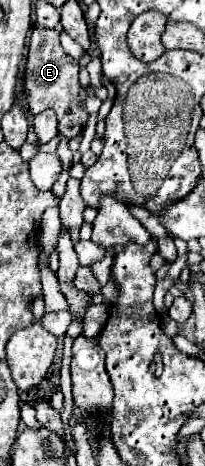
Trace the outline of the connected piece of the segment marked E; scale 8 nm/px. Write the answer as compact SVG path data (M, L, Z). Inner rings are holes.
M32 29L30 35L30 49L28 49L28 63L26 63L26 77L24 77L24 89L28 95L30 111L42 113L44 109L54 109L58 117L58 129L66 137L76 137L84 131L88 113L78 103L78 61L68 57L60 45L60 31L58 29Z

